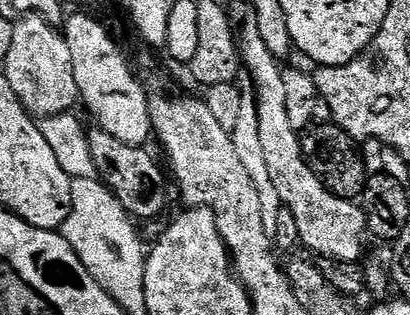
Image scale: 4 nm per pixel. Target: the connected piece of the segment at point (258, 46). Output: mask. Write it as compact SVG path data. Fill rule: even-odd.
M248 18L241 28L243 54L249 62L247 66L255 78L253 91L257 99L257 116L261 130L261 150L265 153L265 166L269 166L269 176L277 190L282 207L288 208L297 218L297 230L302 247L308 253L322 258L328 256L334 260L358 260L363 257L363 239L368 239L367 216L362 207L354 200L346 200L330 190L319 181L317 174L307 164L303 156L303 142L300 133L293 130L289 122L289 109L285 107L285 82L280 61L265 46L259 33L259 23Z

